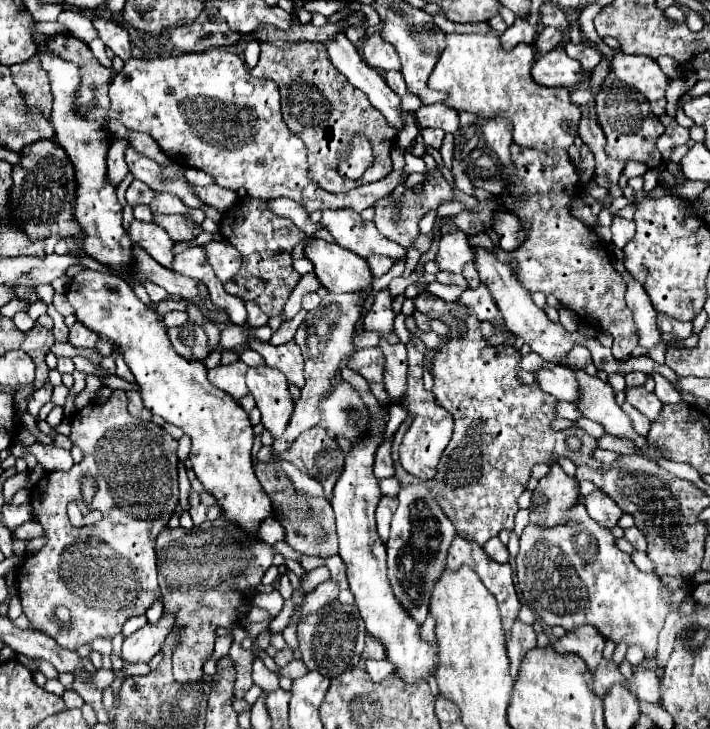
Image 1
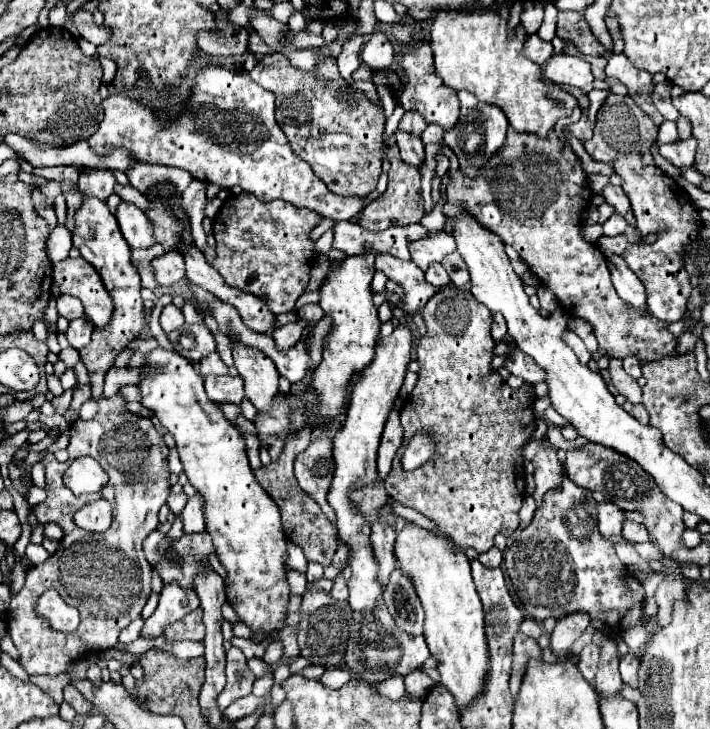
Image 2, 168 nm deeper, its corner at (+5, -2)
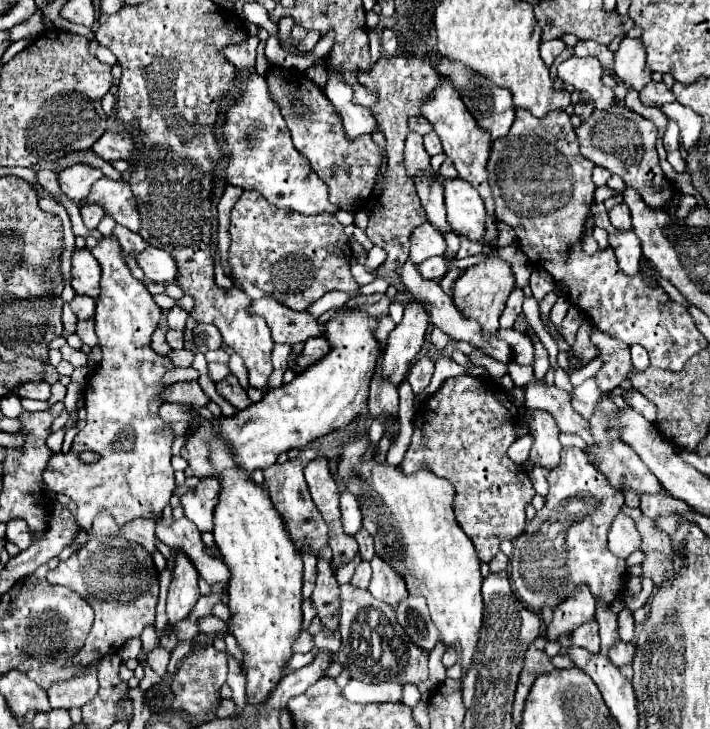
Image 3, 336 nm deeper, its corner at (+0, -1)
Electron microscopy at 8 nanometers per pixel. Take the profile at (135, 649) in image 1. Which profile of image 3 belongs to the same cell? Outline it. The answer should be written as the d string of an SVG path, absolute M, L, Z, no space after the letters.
M174 548L172 552L174 552L174 578L170 582L168 604L166 604L166 614L170 624L184 620L200 598L198 570L182 550Z

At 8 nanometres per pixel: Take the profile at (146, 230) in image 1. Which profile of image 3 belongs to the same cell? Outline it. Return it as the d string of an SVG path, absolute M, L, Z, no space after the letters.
M102 176L98 182L94 182L90 194L80 202L80 206L84 204L102 206L104 212L116 220L116 224L138 232L140 214L136 208L136 198L126 180L112 180Z

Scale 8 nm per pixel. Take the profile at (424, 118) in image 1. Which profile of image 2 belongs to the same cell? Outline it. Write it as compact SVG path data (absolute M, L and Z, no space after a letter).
M429 123L427 129L421 133L421 139L423 139L425 145L427 145L427 143L437 143L437 141L441 141L441 139L443 139L443 129L441 129L441 125Z

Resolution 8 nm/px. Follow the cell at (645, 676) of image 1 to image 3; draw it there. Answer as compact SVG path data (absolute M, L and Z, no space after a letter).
M616 640L614 646L610 648L610 660L612 664L616 666L624 666L624 664L630 664L632 658L634 658L634 644L632 642L622 642L622 640Z

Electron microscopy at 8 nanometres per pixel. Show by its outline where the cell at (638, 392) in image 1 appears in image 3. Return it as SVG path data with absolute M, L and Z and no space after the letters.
M592 328L590 340L598 348L598 358L602 360L602 368L596 372L594 378L602 392L612 392L622 380L626 380L626 374L634 370L628 344L602 334L598 328Z

